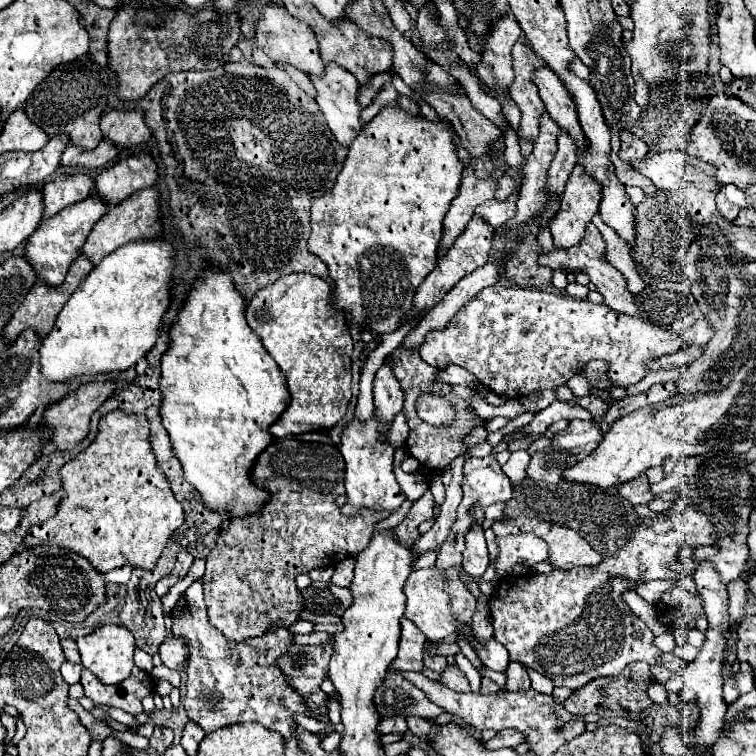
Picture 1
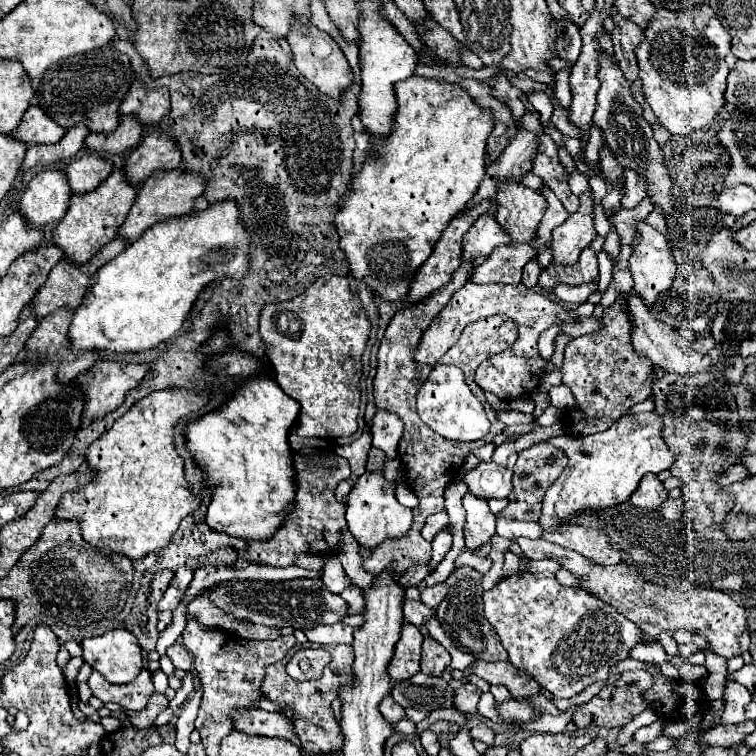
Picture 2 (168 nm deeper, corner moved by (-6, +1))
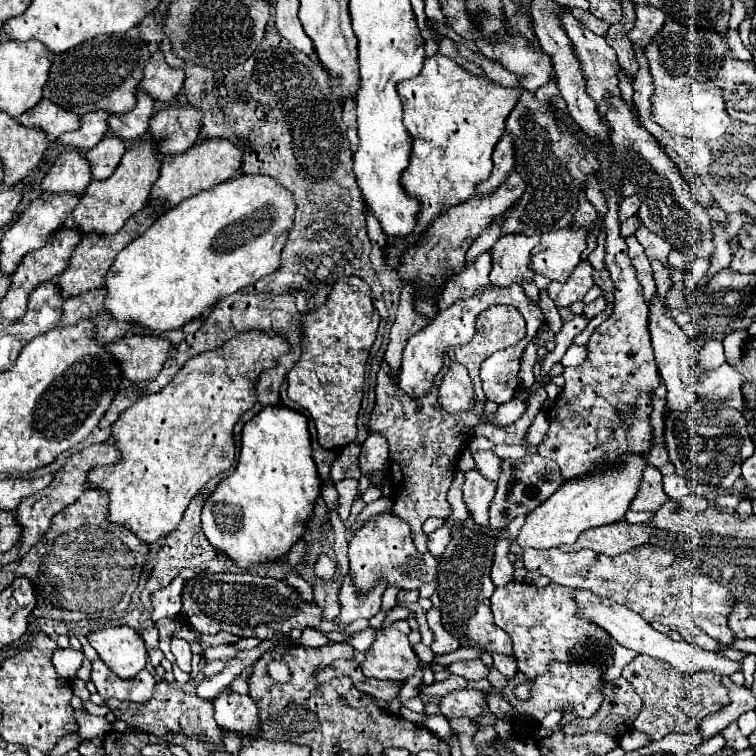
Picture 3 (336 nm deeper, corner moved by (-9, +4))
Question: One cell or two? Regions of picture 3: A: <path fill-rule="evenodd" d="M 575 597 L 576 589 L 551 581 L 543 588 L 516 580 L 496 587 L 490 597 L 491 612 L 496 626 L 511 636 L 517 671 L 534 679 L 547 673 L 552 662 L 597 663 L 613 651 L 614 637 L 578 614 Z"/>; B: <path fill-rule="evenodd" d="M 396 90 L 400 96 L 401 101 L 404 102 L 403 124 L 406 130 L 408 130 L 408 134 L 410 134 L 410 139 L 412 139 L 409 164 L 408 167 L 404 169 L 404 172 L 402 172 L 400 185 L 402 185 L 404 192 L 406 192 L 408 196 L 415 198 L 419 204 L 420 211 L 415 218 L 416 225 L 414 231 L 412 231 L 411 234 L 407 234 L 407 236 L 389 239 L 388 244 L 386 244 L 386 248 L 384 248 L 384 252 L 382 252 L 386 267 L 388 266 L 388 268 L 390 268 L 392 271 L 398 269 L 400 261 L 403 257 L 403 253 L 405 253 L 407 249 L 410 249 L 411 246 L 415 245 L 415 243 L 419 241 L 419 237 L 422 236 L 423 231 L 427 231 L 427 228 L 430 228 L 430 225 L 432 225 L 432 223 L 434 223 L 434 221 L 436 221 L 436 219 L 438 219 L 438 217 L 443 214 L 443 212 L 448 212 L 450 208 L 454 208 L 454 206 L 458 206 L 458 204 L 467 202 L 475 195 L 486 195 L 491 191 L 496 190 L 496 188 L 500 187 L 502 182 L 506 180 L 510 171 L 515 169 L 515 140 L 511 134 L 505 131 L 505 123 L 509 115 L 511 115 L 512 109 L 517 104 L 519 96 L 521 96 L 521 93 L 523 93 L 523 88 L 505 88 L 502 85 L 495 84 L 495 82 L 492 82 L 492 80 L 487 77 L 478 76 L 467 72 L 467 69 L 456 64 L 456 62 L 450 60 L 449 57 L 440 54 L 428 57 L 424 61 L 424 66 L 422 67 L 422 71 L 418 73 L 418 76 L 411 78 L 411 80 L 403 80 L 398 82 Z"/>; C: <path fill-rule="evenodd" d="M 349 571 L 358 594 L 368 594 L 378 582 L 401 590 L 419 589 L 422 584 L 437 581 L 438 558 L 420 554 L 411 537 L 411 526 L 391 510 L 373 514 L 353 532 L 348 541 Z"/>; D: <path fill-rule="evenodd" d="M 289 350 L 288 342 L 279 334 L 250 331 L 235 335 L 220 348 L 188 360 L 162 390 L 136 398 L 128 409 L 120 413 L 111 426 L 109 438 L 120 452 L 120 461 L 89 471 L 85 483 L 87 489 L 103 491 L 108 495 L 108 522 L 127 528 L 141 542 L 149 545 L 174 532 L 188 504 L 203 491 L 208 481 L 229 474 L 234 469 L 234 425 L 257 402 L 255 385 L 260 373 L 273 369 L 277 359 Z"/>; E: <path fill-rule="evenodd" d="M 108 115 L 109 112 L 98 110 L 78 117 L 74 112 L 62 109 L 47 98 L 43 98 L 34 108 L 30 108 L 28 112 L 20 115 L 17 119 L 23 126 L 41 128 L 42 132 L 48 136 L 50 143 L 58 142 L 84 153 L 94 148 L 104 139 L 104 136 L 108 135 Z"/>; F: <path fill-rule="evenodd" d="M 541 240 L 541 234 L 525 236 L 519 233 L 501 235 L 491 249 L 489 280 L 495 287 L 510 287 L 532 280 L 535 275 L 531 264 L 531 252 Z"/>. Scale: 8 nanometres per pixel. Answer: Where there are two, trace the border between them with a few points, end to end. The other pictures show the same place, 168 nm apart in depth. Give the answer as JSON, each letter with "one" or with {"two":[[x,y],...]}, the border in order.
{"A":"one","B":{"two":[[505,131],[493,147],[491,156],[492,169],[489,176],[476,187],[476,194]]},"C":"one","D":"one","E":{"two":[[80,117],[79,125],[71,131],[62,133],[56,141]]},"F":"one"}

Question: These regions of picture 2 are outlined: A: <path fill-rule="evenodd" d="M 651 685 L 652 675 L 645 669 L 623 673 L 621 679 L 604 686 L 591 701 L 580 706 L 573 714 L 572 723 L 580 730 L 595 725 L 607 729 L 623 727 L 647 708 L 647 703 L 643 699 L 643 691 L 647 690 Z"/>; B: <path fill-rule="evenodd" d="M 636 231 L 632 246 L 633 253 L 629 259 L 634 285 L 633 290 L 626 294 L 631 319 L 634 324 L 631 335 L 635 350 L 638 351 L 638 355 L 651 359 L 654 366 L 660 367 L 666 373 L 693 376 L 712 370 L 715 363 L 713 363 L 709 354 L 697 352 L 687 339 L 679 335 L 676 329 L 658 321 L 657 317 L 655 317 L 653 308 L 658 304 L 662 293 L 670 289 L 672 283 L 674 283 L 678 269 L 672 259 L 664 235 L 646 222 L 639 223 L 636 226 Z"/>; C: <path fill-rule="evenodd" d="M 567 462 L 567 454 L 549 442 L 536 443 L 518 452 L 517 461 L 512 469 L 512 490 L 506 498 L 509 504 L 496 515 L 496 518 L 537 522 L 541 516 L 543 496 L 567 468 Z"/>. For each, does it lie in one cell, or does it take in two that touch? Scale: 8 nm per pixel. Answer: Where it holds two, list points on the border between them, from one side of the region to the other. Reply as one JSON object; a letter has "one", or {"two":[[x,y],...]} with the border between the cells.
{"A":"one","B":{"two":[[632,291],[642,301],[652,310]]},"C":"one"}

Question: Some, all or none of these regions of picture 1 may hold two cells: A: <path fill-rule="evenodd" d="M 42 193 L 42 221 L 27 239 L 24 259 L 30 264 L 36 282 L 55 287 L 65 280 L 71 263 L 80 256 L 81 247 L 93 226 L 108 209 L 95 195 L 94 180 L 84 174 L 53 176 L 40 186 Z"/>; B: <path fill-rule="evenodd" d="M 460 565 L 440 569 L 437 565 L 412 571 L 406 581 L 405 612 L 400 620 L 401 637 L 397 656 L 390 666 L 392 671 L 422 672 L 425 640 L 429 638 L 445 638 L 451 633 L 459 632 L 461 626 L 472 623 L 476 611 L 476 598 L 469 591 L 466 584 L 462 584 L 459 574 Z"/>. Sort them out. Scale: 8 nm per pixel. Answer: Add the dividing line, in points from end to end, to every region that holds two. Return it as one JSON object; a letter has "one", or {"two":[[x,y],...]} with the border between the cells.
{"A":{"two":[[94,194],[92,193],[64,207],[54,215],[42,219]]},"B":{"two":[[403,617],[410,619],[426,637]]}}

